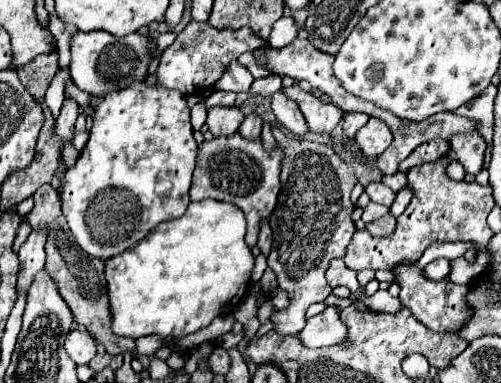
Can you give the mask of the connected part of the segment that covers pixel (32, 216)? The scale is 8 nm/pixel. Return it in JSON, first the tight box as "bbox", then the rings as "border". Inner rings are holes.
{"bbox":[25,184,135,354],"border":[[[45,184],[33,194],[33,200],[35,200],[35,206],[25,216],[25,222],[31,226],[31,230],[43,230],[43,226],[47,226],[45,270],[47,270],[47,274],[51,274],[51,278],[55,278],[57,290],[59,290],[61,298],[67,302],[67,306],[71,308],[75,322],[79,326],[87,328],[93,334],[93,338],[105,346],[105,350],[109,354],[123,354],[127,350],[135,352],[135,340],[115,336],[115,332],[111,330],[113,318],[111,318],[109,294],[107,294],[107,282],[105,282],[105,264],[97,258],[91,258],[75,244],[75,240],[67,228],[67,222],[63,218],[63,212],[61,212],[59,192],[51,184]]]}

